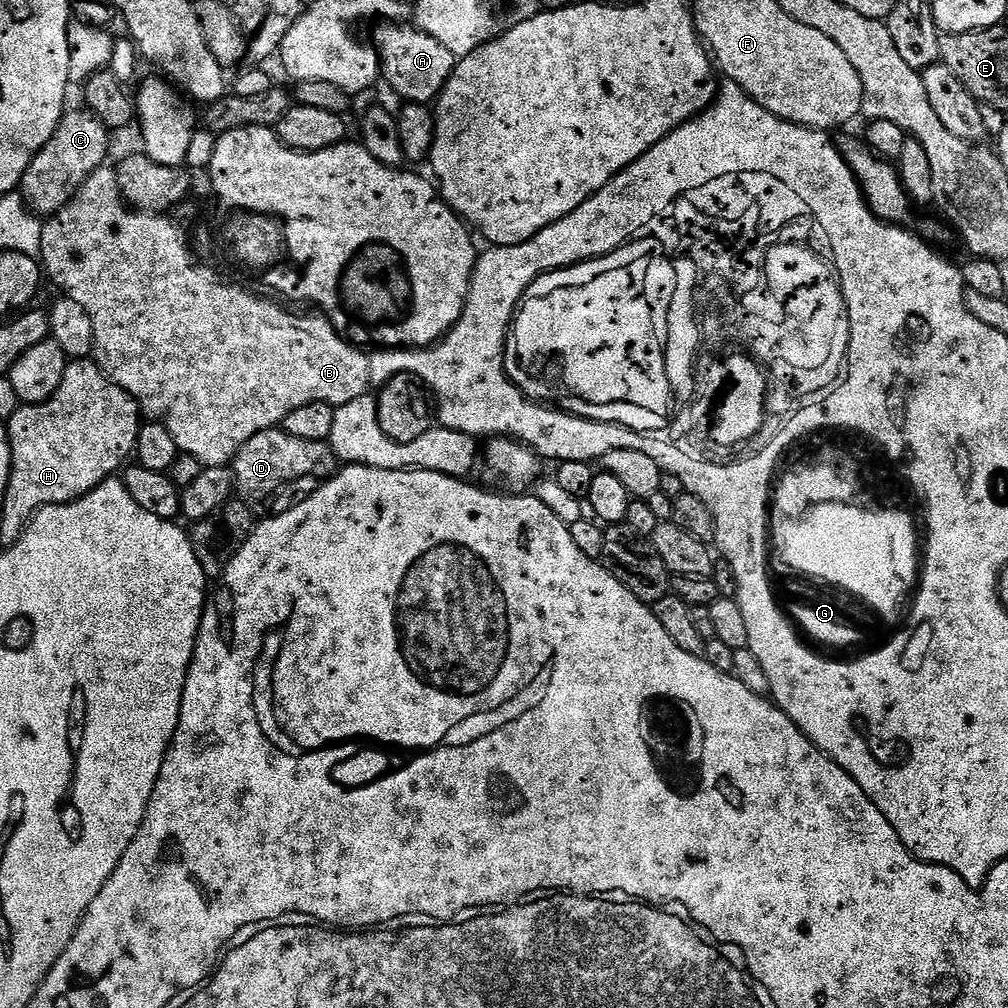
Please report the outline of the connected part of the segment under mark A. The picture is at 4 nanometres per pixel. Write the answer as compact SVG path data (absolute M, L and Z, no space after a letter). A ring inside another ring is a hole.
M380 22L375 28L376 33L370 40L380 60L383 83L388 83L401 96L401 101L431 105L452 77L458 57L450 54L438 38L430 38L430 34L411 23Z

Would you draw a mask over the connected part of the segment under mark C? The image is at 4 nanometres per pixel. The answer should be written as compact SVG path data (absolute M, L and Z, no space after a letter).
M87 110L80 112L65 111L58 122L50 142L30 162L20 179L19 191L24 203L41 218L54 216L62 206L66 206L82 182L94 170L105 167L108 156L108 136L110 130L94 113Z

